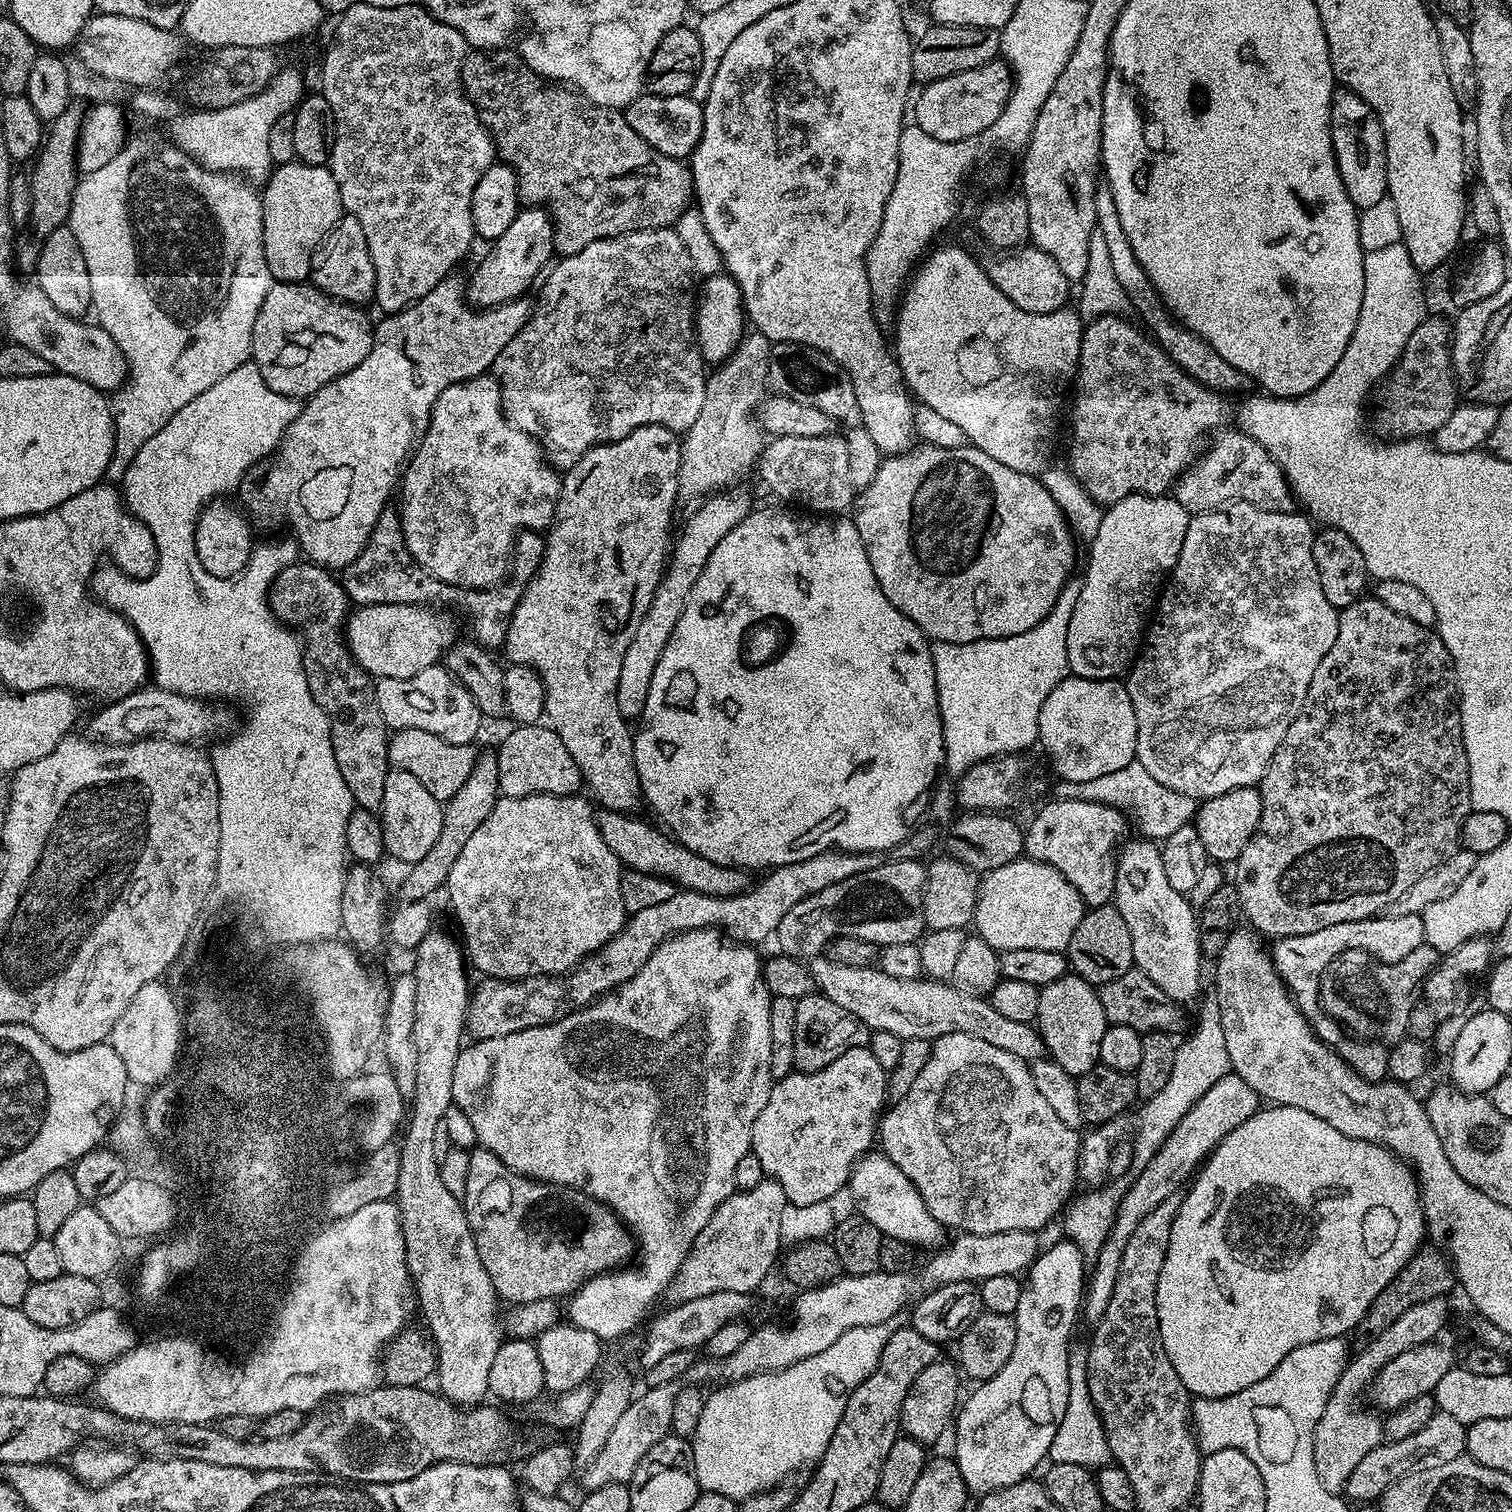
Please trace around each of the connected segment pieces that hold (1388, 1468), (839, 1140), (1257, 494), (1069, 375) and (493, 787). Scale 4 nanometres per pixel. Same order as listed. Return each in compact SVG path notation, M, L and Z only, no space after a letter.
M1437 1410L1430 1422L1426 1422L1426 1426L1418 1430L1418 1434L1410 1434L1410 1438L1401 1438L1399 1442L1384 1440L1374 1446L1374 1450L1370 1450L1366 1458L1362 1458L1354 1474L1350 1474L1350 1482L1346 1482L1344 1487L1347 1499L1379 1501L1390 1485L1397 1484L1403 1476L1409 1476L1417 1468L1423 1465L1438 1466L1465 1455L1464 1443L1467 1437L1468 1429L1465 1424L1458 1422L1458 1418L1450 1418L1450 1414Z
M868 1047L851 1048L822 1070L794 1070L786 1078L773 1083L770 1098L766 1098L766 1106L762 1106L762 1114L754 1118L750 1151L762 1164L765 1177L776 1180L778 1186L782 1186L787 1203L809 1206L811 1203L831 1201L832 1195L847 1185L857 1160L873 1147L887 1100L888 1072L875 1060Z
M1221 431L1215 437L1217 440L1207 445L1206 451L1196 463L1188 471L1180 473L1174 485L1174 498L1177 502L1190 514L1209 512L1212 508L1235 504L1238 500L1259 508L1269 508L1271 512L1297 511L1298 501L1288 487L1278 462L1274 462L1272 455L1245 432L1231 431Z
M948 244L945 248L938 249L937 252L931 252L927 253L926 259L915 269L910 283L903 289L902 299L899 301L898 311L894 317L894 325L896 324L894 355L897 364L900 365L900 373L904 375L904 382L908 385L911 395L919 403L921 400L934 415L941 416L948 424L953 424L968 439L965 441L971 447L990 454L990 458L1002 462L1002 466L1010 466L1010 470L1040 474L1049 467L1051 461L1048 459L1052 456L1052 443L1056 440L1056 423L1060 420L1064 391L1067 388L1069 391L1073 387L1076 369L1080 366L1080 343L1084 337L1085 321L1079 311L1072 309L1071 312L1071 307L1068 306L1059 308L1057 312L1050 314L1030 314L1014 306L1014 302L1010 302L1010 298L1006 298L1006 294L1002 294L1002 290L994 286L994 282L988 277L987 267L983 263L980 265L966 249L959 248L956 244Z
M493 751L482 752L477 757L474 770L466 778L465 785L443 807L442 834L438 834L438 842L430 846L426 858L422 858L405 871L408 873L400 884L401 901L428 900L439 888L441 891L447 885L454 861L458 859L458 854L462 854L462 846L466 846L466 841L474 834L474 830L478 830L478 826L489 817L490 811L500 798L499 787L496 755Z

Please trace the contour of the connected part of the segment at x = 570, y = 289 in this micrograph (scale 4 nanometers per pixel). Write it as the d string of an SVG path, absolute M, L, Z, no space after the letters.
M675 227L628 232L625 236L590 242L586 250L578 250L578 254L557 259L551 265L550 271L543 277L544 285L543 280L539 285L540 301L535 301L532 317L526 322L526 326L522 326L522 330L518 330L514 338L510 338L510 342L506 342L506 350L498 354L494 375L500 382L505 418L515 428L530 434L538 441L553 468L572 468L591 448L610 440L626 438L642 426L661 424L677 434L683 434L690 426L694 426L694 421L702 410L702 398L706 398L706 365L704 356L700 353L700 345L696 343L692 276L694 277L692 259Z

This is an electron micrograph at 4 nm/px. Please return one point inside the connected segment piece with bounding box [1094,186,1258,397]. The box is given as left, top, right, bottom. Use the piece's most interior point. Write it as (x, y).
(1188, 350)

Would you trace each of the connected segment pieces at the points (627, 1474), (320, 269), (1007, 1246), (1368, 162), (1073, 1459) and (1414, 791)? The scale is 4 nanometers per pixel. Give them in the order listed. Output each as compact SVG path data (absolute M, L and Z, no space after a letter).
M667 1384L657 1388L648 1388L644 1393L637 1395L630 1406L618 1418L614 1430L610 1430L610 1438L606 1438L606 1444L602 1450L588 1464L583 1465L584 1488L589 1492L598 1490L602 1486L611 1484L628 1484L631 1481L638 1462L642 1462L646 1450L654 1446L663 1436L672 1432L672 1419L674 1418L674 1398L678 1388L676 1384Z
M347 214L341 215L329 232L326 239L320 243L312 258L311 283L321 288L327 296L335 300L345 300L347 304L364 306L376 295L376 275L374 262L370 258L370 250L366 246L366 234L362 234L362 225L358 218Z
M1010 1230L1002 1234L978 1234L970 1236L960 1234L957 1240L945 1243L935 1253L936 1256L924 1268L924 1276L933 1285L949 1284L950 1282L962 1282L970 1280L979 1282L986 1278L995 1278L998 1274L1010 1274L1020 1276L1031 1265L1038 1255L1036 1248L1036 1232L1023 1232L1022 1230Z
M1340 86L1332 94L1330 126L1334 154L1338 162L1342 186L1346 186L1346 194L1350 194L1357 209L1373 206L1374 202L1381 201L1388 194L1386 142L1382 122L1376 116L1376 111L1362 98L1358 98L1358 94Z
M1073 1347L1069 1351L1068 1373L1070 1374L1070 1398L1067 1402L1066 1414L1059 1423L1058 1434L1054 1436L1054 1442L1051 1443L1048 1451L1049 1461L1055 1464L1069 1463L1091 1468L1105 1467L1111 1461L1111 1456L1104 1427L1089 1394L1088 1358L1085 1347Z
M1361 598L1346 606L1340 612L1338 638L1334 638L1330 654L1326 654L1326 658L1318 662L1318 670L1314 670L1314 678L1310 678L1310 690L1306 690L1306 698L1294 722L1290 722L1290 730L1286 730L1278 750L1274 750L1274 758L1270 758L1270 766L1266 766L1266 774L1258 787L1262 798L1262 818L1258 822L1258 830L1234 861L1234 885L1239 911L1242 914L1244 911L1245 918L1253 924L1249 925L1265 937L1314 934L1314 930L1326 930L1342 922L1379 916L1391 909L1392 903L1402 898L1402 894L1406 894L1410 886L1414 886L1414 882L1422 878L1422 874L1430 874L1430 870L1442 866L1446 858L1460 851L1462 822L1473 811L1470 770L1460 725L1456 671L1439 632L1418 626L1418 622L1410 622L1410 618L1402 618L1402 614L1390 610L1390 606L1375 598Z

